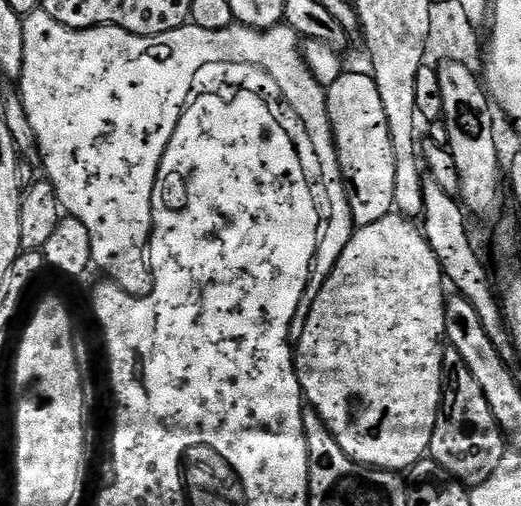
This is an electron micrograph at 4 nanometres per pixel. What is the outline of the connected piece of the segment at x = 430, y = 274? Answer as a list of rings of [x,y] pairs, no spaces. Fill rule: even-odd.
[[[393,212],[382,220],[374,220],[374,224],[366,224],[357,229],[350,244],[346,244],[346,252],[342,252],[334,272],[330,272],[326,284],[322,284],[322,292],[318,292],[318,300],[314,300],[314,304],[310,308],[310,316],[306,316],[306,329],[302,331],[302,340],[298,340],[294,344],[294,361],[300,389],[304,391],[307,405],[315,410],[321,420],[328,425],[328,430],[342,448],[342,452],[346,452],[346,456],[350,456],[364,466],[371,466],[379,471],[404,472],[415,466],[428,454],[428,445],[436,427],[436,417],[440,415],[440,399],[444,388],[445,282],[444,273],[440,270],[440,265],[430,244],[424,238],[423,229],[403,214]]]

